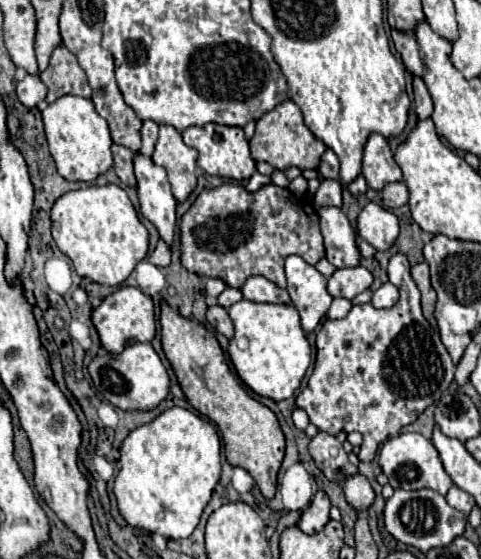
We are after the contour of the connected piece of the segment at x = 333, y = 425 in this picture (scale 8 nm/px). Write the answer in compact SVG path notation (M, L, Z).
M394 253L388 263L390 283L400 289L400 299L390 309L377 309L371 303L354 305L344 319L328 319L322 323L316 335L316 363L308 379L308 385L296 397L296 407L304 409L320 431L338 435L340 431L362 433L360 461L370 463L378 451L378 445L390 437L396 437L402 427L416 421L416 417L430 407L454 381L456 365L452 363L440 335L420 309L420 291L410 277L410 263L404 253Z

